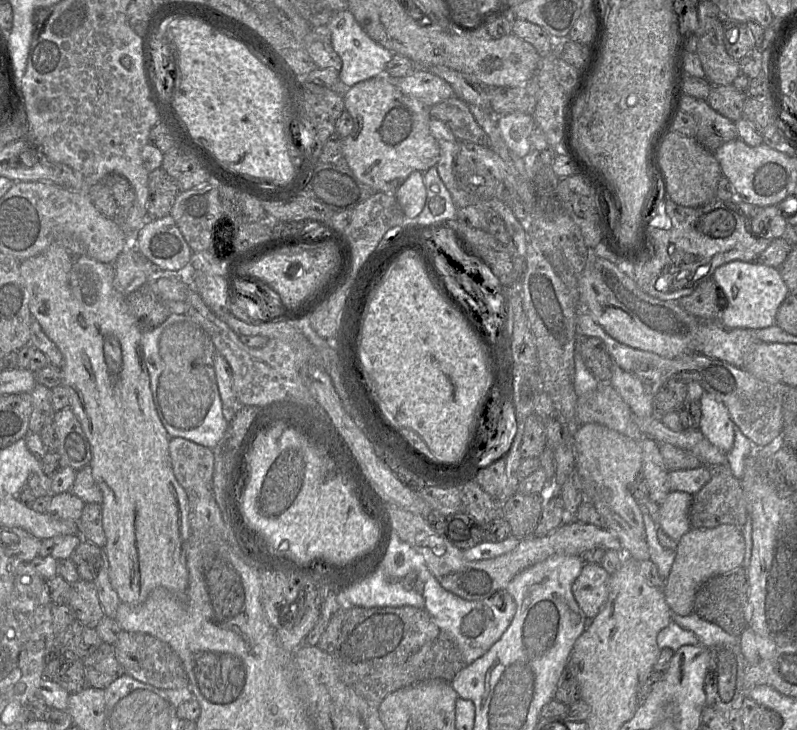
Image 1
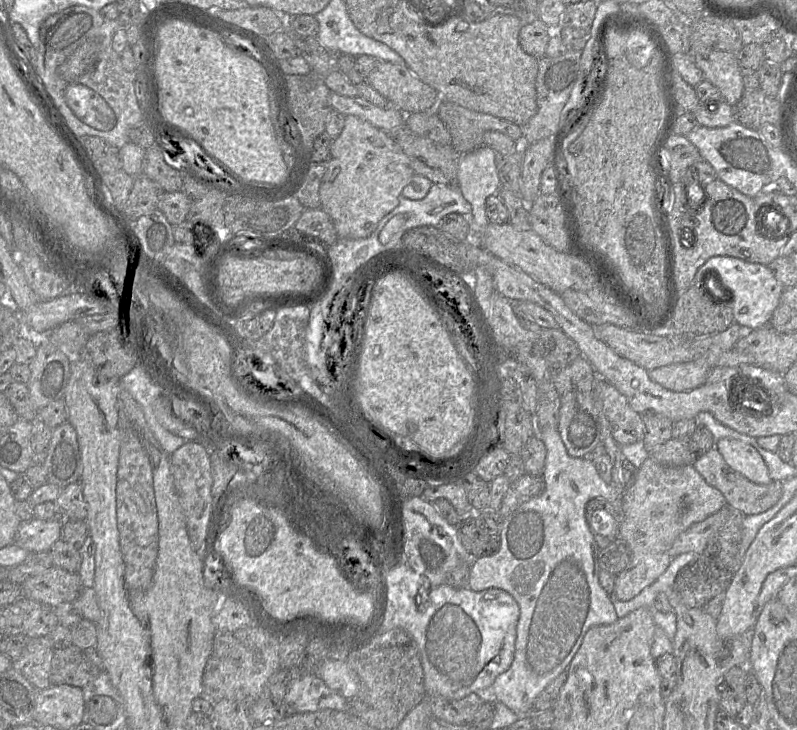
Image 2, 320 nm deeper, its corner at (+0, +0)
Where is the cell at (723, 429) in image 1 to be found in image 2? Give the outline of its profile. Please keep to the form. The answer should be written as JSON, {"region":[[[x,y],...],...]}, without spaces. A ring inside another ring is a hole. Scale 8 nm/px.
{"region":[[[722,438],[715,443],[726,464],[751,482],[766,485],[772,482],[766,463],[751,445],[737,439]]]}

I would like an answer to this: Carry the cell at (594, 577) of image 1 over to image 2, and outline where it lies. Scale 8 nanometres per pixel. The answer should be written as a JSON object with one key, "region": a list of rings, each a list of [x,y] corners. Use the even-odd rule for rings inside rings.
{"region":[[[648,456],[637,469],[634,483],[620,497],[618,537],[628,545],[631,559],[615,576],[611,597],[628,601],[653,584],[672,560],[669,550],[674,540],[690,526],[725,506],[723,494],[708,485],[692,465],[665,466]]]}

